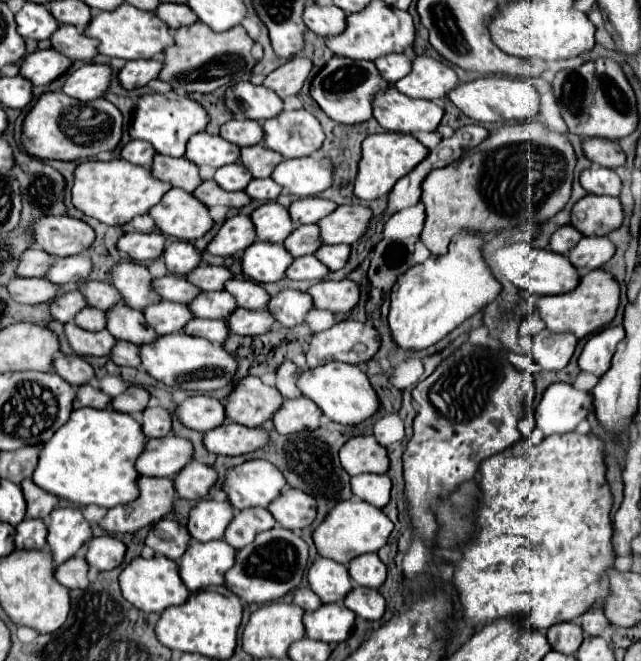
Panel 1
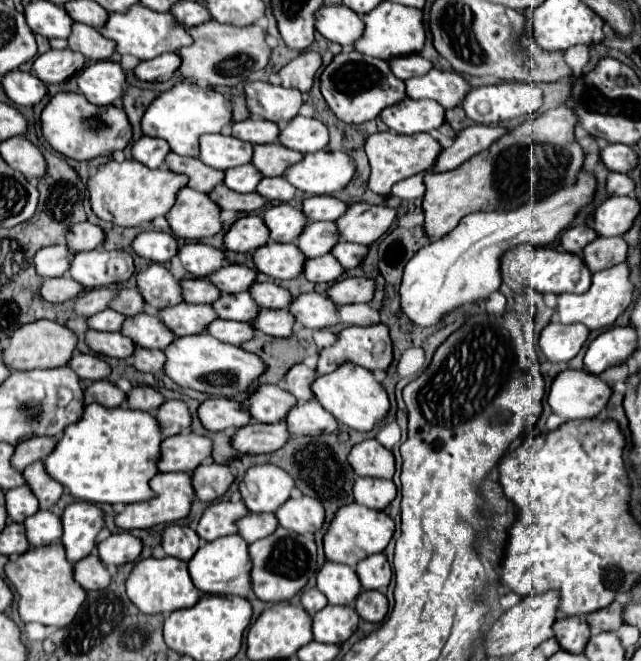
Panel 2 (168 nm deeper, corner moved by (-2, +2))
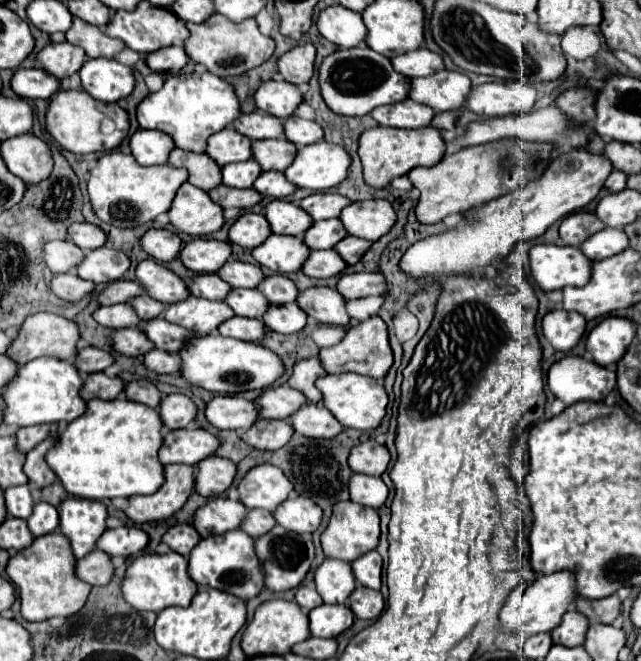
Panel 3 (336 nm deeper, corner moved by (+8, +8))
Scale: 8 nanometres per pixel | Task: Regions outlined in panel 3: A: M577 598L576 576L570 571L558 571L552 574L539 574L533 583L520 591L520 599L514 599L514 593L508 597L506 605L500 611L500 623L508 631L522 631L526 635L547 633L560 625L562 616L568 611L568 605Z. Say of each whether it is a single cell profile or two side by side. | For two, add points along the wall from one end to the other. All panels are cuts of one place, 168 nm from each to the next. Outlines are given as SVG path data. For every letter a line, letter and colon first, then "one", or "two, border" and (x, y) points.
A: one

